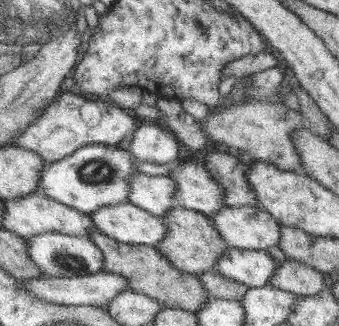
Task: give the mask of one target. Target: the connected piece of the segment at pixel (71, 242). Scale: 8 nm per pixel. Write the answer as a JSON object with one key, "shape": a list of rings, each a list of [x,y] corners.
{"shape":[[[49,232],[28,238],[30,256],[48,277],[79,277],[93,275],[103,270],[105,253],[89,236],[81,237],[61,232]]]}

